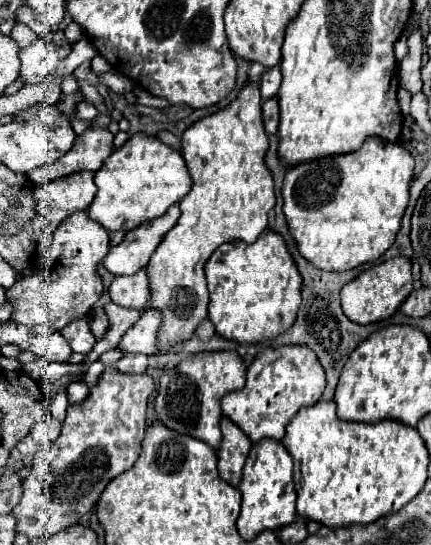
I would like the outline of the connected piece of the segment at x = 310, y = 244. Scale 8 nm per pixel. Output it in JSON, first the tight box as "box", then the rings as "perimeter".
{"box":[282,137,414,271],"perimeter":[[[368,137],[364,145],[352,153],[318,157],[288,167],[282,187],[284,215],[290,233],[300,253],[318,269],[324,271],[348,271],[364,263],[376,261],[396,239],[400,221],[404,217],[410,199],[410,181],[414,177],[414,157],[402,145],[402,141],[382,141],[380,137]]]}

